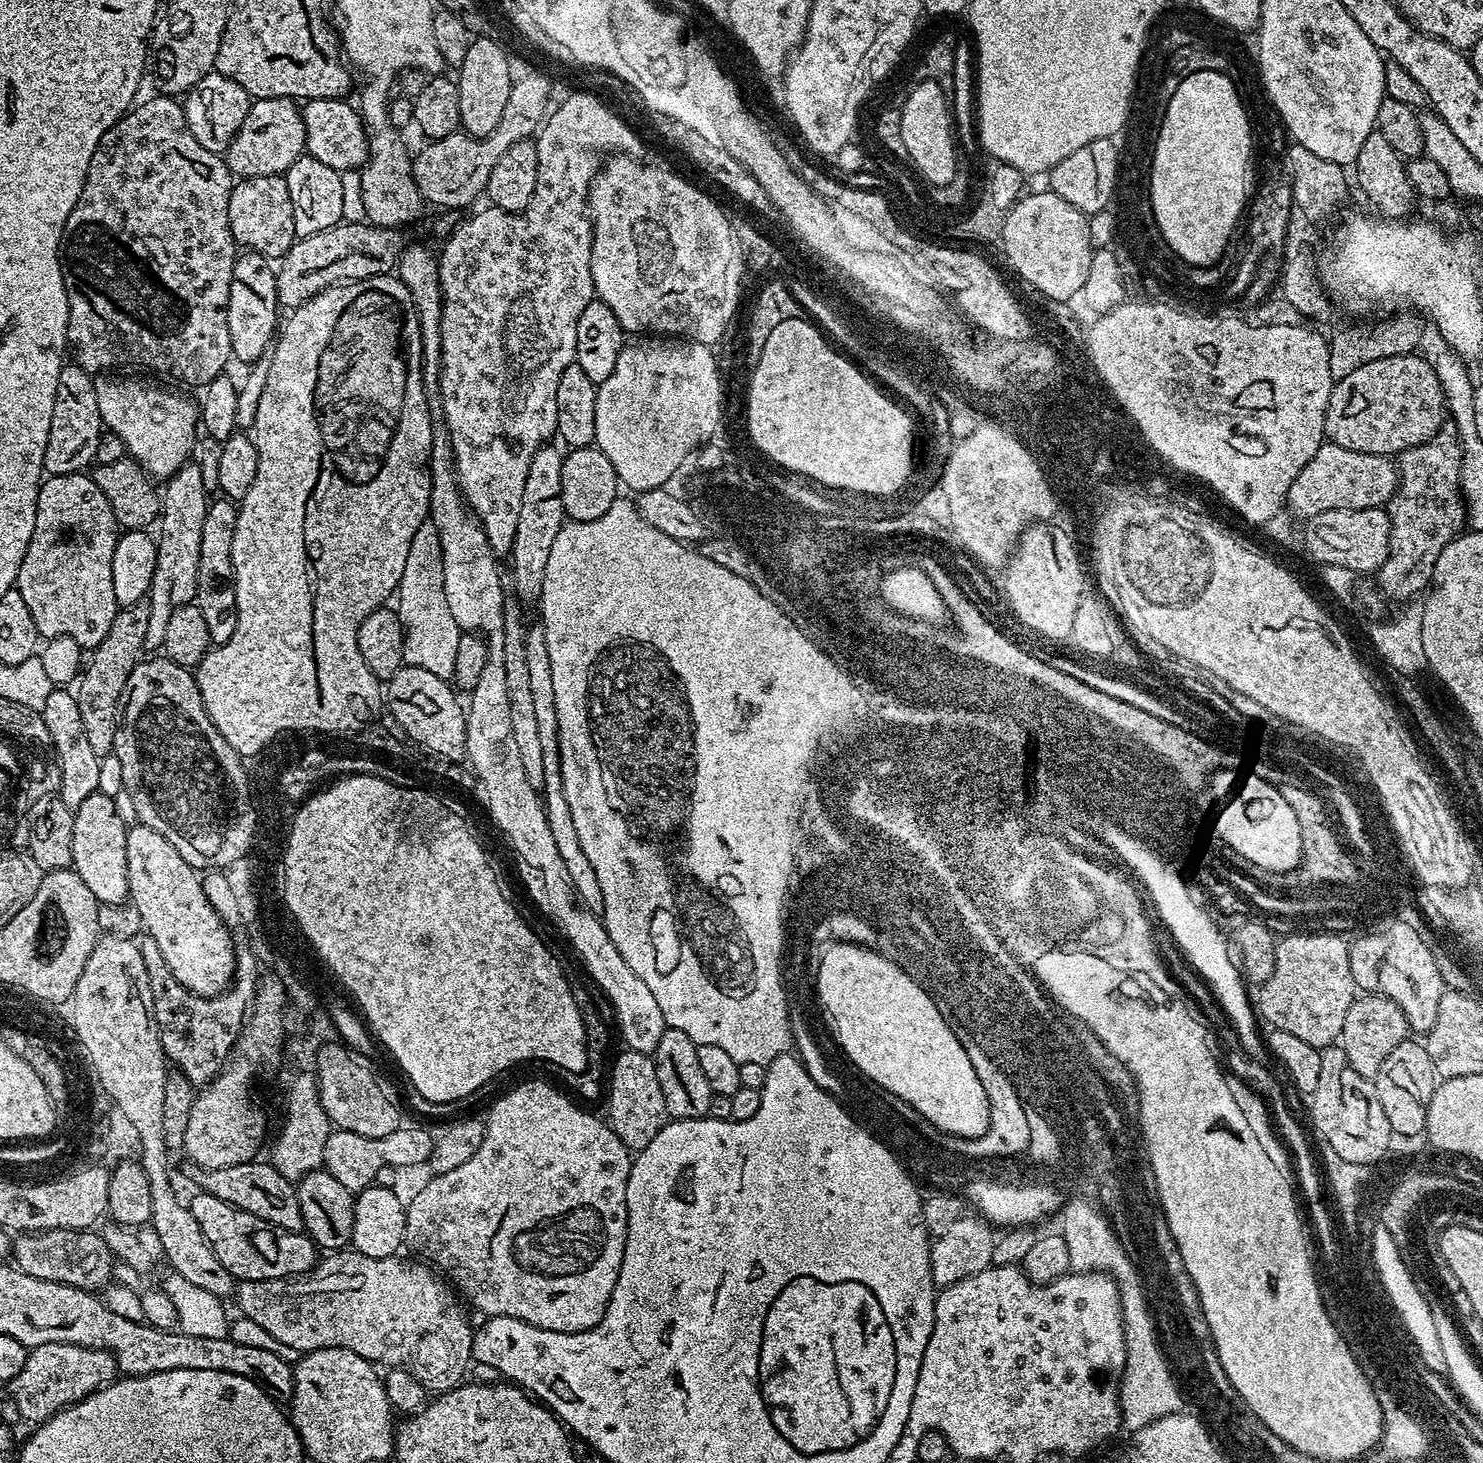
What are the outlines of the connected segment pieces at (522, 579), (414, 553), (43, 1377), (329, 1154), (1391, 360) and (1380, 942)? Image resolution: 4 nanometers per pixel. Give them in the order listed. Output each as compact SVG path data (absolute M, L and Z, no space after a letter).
M549 442L538 449L526 476L526 487L522 490L522 506L518 510L518 530L514 530L514 546L510 553L512 560L512 575L510 580L516 587L517 596L523 602L539 601L544 592L546 582L546 561L550 558L550 550L554 546L554 538L558 538L558 530L566 523L564 507L562 506L562 462L565 458L563 451L555 448L555 443Z
M426 522L414 534L414 542L410 542L410 554L406 557L406 570L402 570L402 582L398 589L398 611L400 621L404 624L404 663L410 666L422 666L430 670L430 674L451 677L454 670L454 658L458 655L458 638L462 635L458 622L454 622L450 614L450 606L446 606L446 590L442 582L442 546L438 538L438 530L431 522Z
M46 1342L31 1349L18 1378L7 1381L6 1388L16 1403L16 1412L32 1426L49 1420L55 1412L61 1412L69 1404L77 1404L117 1379L116 1359L109 1352L86 1346Z
M402 1126L386 1138L365 1138L353 1131L342 1131L335 1129L324 1148L325 1171L345 1186L352 1193L358 1193L364 1188L369 1188L374 1184L374 1178L379 1169L392 1166L399 1170L405 1170L412 1166L423 1167L433 1152L435 1137L426 1129L418 1126Z
M1420 354L1392 356L1359 366L1346 378L1333 383L1330 402L1326 406L1324 434L1327 443L1342 446L1342 450L1347 452L1396 458L1400 453L1429 440L1434 433L1440 431L1445 420L1444 391L1433 361L1423 360Z
M1391 918L1364 932L1348 945L1350 974L1361 993L1390 998L1402 1014L1406 1014L1409 1029L1416 1034L1427 1034L1438 1019L1438 1006L1446 987L1438 972L1436 952L1413 927Z

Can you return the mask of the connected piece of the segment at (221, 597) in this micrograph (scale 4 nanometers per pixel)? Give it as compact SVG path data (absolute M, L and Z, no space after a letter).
M216 498L206 510L206 523L202 526L202 547L198 553L198 586L194 603L202 610L202 618L210 629L213 645L230 642L238 622L236 587L234 586L234 526L237 505L227 498Z

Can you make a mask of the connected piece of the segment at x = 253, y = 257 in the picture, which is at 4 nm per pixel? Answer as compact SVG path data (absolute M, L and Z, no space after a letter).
M241 251L234 262L230 282L230 302L228 303L228 329L232 355L244 366L250 366L262 354L267 344L273 343L278 332L278 301L276 298L276 274L268 257L256 252Z

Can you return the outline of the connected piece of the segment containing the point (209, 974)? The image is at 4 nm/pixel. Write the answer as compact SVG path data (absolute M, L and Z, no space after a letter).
M139 822L133 823L126 834L126 870L128 871L128 895L130 903L142 914L143 931L154 938L160 951L163 967L186 990L199 996L216 996L225 992L232 983L232 975L236 973L236 953L238 944L232 941L233 929L210 906L204 893L204 881L197 869L190 867L186 858L158 834L158 830L150 830L150 826Z

